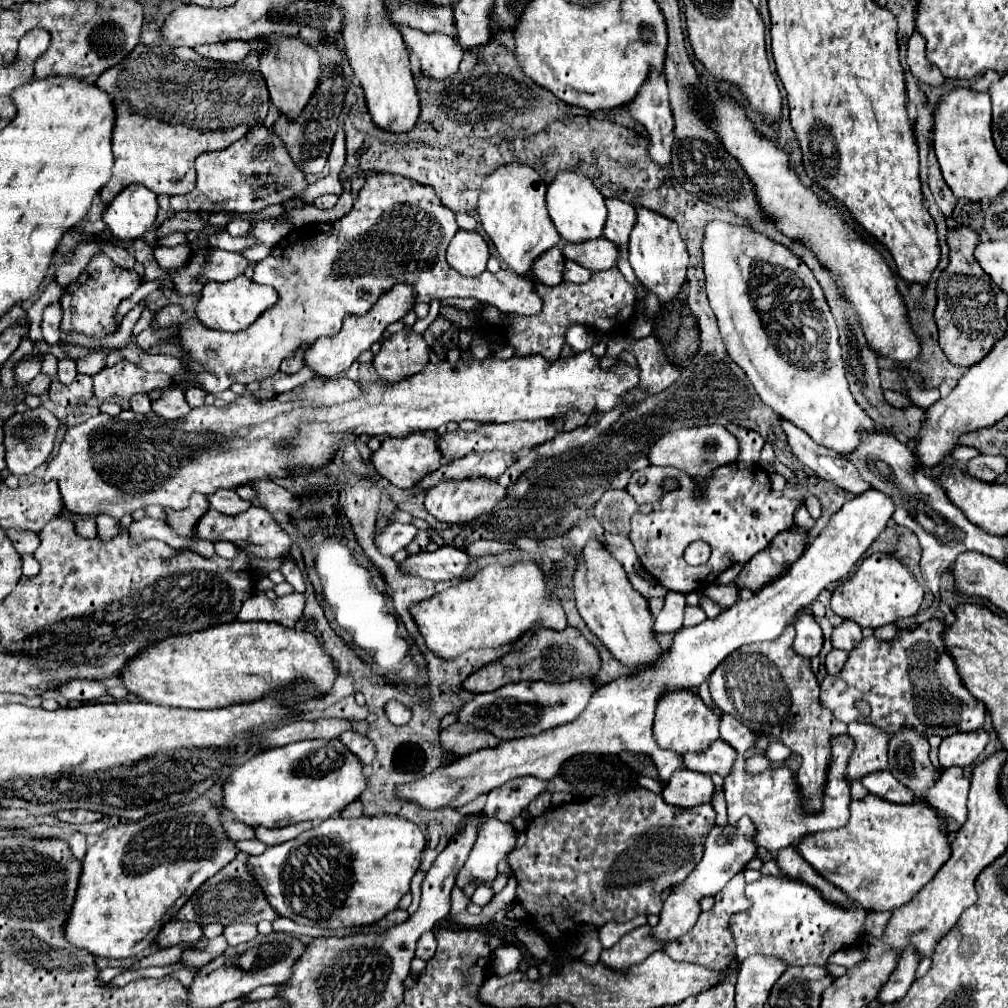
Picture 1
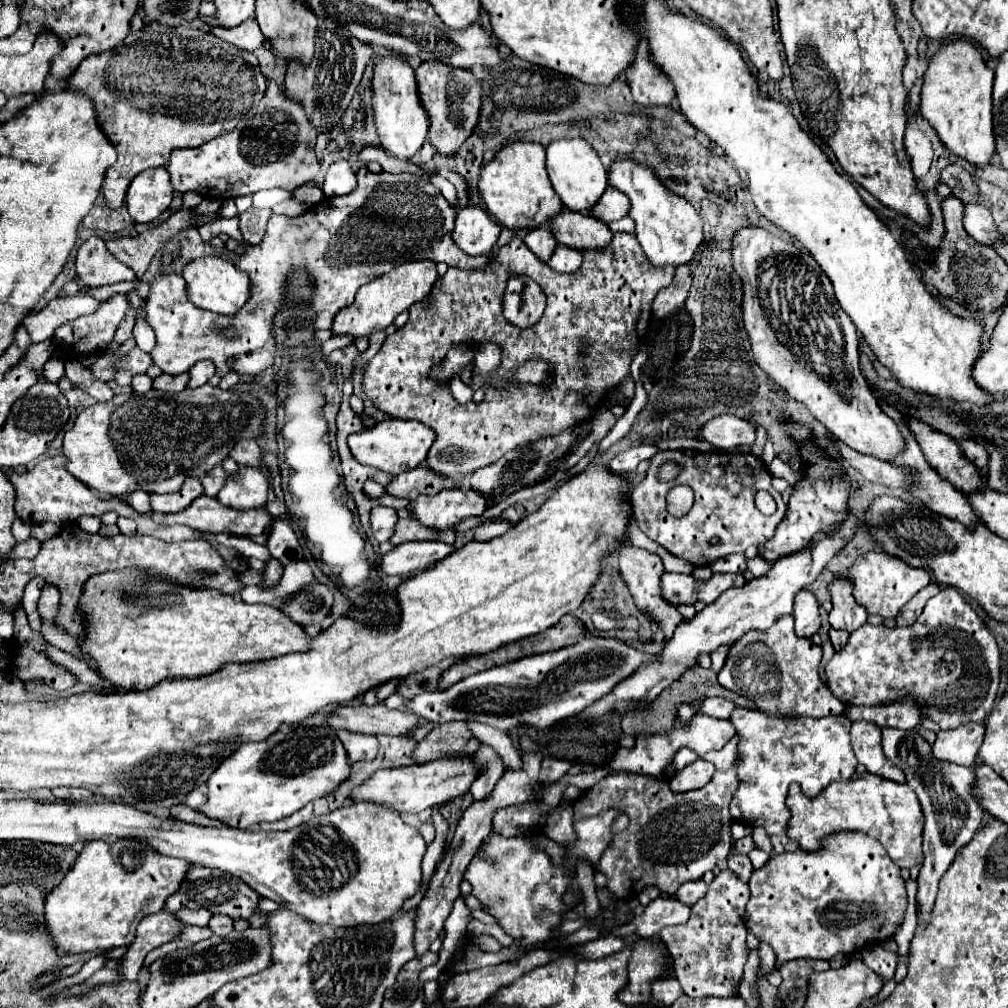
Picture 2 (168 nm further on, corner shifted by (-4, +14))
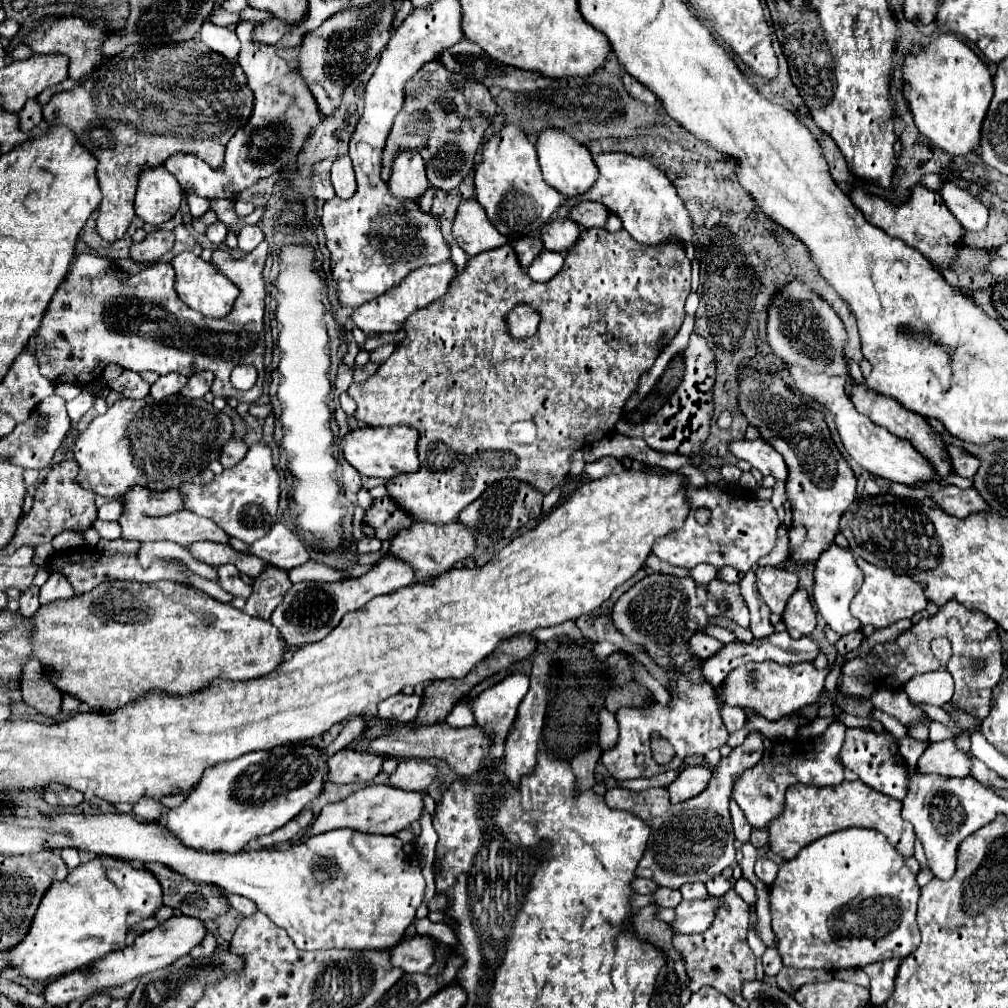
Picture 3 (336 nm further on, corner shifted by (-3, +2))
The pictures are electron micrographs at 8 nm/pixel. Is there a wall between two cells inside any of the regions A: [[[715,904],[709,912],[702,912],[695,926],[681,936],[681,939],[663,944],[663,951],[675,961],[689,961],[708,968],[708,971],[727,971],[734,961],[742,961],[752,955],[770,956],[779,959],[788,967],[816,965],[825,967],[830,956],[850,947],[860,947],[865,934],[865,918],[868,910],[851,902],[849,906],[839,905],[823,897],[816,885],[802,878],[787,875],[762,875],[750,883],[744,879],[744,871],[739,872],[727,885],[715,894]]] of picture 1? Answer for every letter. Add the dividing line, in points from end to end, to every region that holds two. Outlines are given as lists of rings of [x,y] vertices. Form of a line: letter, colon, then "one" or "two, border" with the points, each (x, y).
A: two, border (746, 883), (743, 891), (750, 905), (738, 911), (729, 920), (736, 960)

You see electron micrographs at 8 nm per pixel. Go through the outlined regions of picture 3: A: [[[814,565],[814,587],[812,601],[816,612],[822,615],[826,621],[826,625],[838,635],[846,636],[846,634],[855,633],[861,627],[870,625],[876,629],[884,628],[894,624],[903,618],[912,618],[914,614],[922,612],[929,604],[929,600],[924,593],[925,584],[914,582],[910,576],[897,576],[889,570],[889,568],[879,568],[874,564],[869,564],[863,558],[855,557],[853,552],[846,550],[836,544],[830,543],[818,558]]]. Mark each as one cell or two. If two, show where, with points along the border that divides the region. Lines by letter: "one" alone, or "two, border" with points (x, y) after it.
A: two, border (856, 557), (855, 563), (863, 573), (863, 581), (851, 599), (848, 608), (863, 624)

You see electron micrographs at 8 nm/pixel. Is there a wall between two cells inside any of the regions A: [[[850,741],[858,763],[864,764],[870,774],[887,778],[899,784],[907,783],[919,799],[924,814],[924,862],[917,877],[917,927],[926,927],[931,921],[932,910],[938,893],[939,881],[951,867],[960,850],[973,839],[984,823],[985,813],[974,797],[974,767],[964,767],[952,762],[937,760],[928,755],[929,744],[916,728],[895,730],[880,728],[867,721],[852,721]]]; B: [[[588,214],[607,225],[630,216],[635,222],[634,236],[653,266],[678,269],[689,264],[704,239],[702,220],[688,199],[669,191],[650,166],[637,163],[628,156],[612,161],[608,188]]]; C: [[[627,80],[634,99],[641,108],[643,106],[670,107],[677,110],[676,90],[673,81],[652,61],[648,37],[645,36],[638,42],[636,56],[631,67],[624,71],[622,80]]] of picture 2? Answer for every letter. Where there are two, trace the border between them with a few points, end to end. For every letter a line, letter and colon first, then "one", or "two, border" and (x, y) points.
A: two, border (882, 729), (882, 752), (904, 773), (906, 782)
B: two, border (608, 185), (620, 189), (628, 197), (628, 215)
C: one

